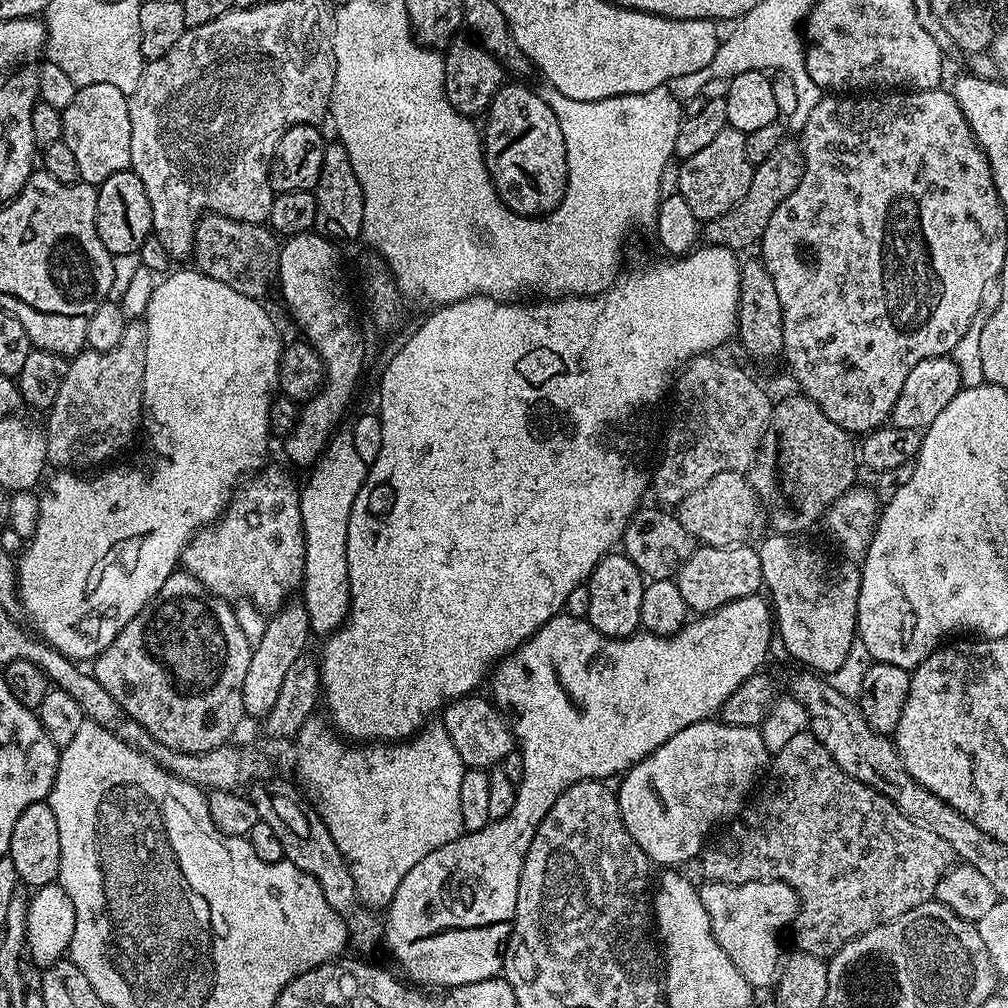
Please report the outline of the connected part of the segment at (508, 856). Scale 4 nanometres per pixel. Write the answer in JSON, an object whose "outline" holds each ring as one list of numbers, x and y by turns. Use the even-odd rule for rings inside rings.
{"outline":[[757,594,755,596,747,596,746,598,738,598,734,602,730,602,726,606,722,606,718,610,713,612,705,612,703,614,697,615,695,618,689,619,685,623,683,628,680,628,672,636,656,636,652,632,645,632,643,630,637,631,635,634,626,636,623,638,613,638,602,634,596,629,593,624,588,623,587,619,581,618,579,616,569,616,567,614,561,614,550,618,550,622,546,622,541,628,538,629,534,635,532,635,525,644,519,644,515,652,508,653,503,660,499,661,493,667,490,673,490,684,492,680,492,693,490,693,490,699,493,704,499,708,500,713,504,716,504,719,508,721,508,727,512,729,512,739,514,741,515,747,518,749,522,756,523,773,522,780,520,784,516,786,516,797,514,798,514,806,510,806,510,814,508,816,503,816,500,820,489,820,487,826,482,830,477,832,464,832,458,838,454,838,454,842,446,842,446,846,438,846,438,850,430,850,430,854,426,854,426,858,422,858,417,864,410,869,410,874,406,874,402,882,399,883,398,888,394,892,393,900,389,902,386,907,386,914,382,920,382,944,386,949,388,947,388,952,393,956,394,959,400,963,400,968,405,972,403,975,407,977,409,981,415,982,420,986,428,986,424,984,444,984,445,989,449,988,459,988,462,984,477,984,483,980,491,980,493,978,499,977,501,975,504,966,504,957,502,955,502,949,505,947,506,941,508,939,508,934,510,931,510,925,512,919,514,918,514,910,518,906,518,882,520,881,520,875,522,874,522,862,526,858,526,850,530,850,530,842,534,842,534,834,538,830,538,826,542,822,542,818,546,816,550,810,550,806,554,806,554,802,558,802,558,798,563,794,570,786,574,786,578,782,583,780,598,780,601,782,607,781,609,778,607,776,619,777,621,774,628,771,628,769,634,767,640,760,644,760,651,754,654,750,658,750,658,746,662,746,670,738,674,738,674,734,678,734,678,730,686,730,686,726,694,726,698,722,703,720,713,719,719,713,720,707,726,702,726,698,730,698,730,694,734,694,734,690,738,690,738,686,742,686,742,682,746,682,746,678,750,678,755,672,761,671,765,667,764,659,768,656,768,647,771,646,772,640,774,644,774,612,770,607,769,601,767,599,763,600,763,595]]}

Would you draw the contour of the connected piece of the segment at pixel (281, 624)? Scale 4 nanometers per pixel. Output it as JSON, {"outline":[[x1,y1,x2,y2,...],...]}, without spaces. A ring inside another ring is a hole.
{"outline":[[287,603,267,617,262,640,253,647,250,667,246,670,246,682,242,682,242,702,249,717,263,718,268,715,274,701,278,699,278,690,282,690,282,681,285,680,286,673,300,656,305,655,304,647,308,644,308,636,313,635,310,618,303,603,292,603]]}

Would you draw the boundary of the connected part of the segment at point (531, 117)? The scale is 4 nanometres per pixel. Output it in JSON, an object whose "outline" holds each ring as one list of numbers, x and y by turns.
{"outline":[[505,82,500,85,490,102,486,119,482,124,482,143,484,146,484,161,488,173,492,175,492,185,500,195,500,201,511,212,519,216,545,216,560,205,564,191,568,185,568,159,566,158,566,142,564,127,560,124,557,109,548,104,536,92,531,92,524,82]]}

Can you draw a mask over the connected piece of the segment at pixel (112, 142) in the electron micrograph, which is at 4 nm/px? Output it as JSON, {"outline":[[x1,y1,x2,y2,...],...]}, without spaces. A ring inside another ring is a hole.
{"outline":[[95,83,79,87,74,101,62,110,63,139,77,159,80,180,100,185,111,174,125,172,131,167,131,125,127,93,116,86]]}

